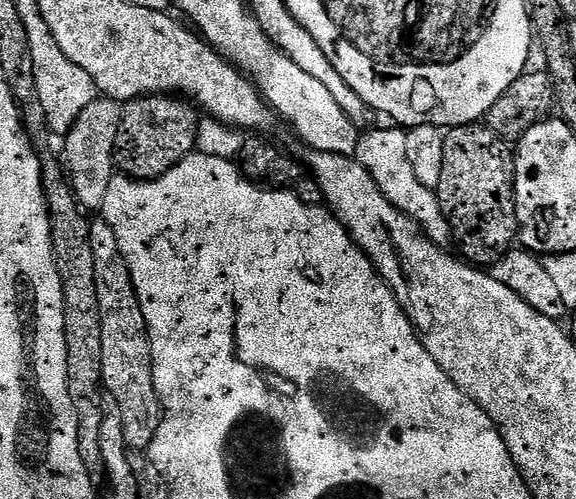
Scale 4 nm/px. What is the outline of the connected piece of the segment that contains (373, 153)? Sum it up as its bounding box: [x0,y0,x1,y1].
[357,126,451,245]

